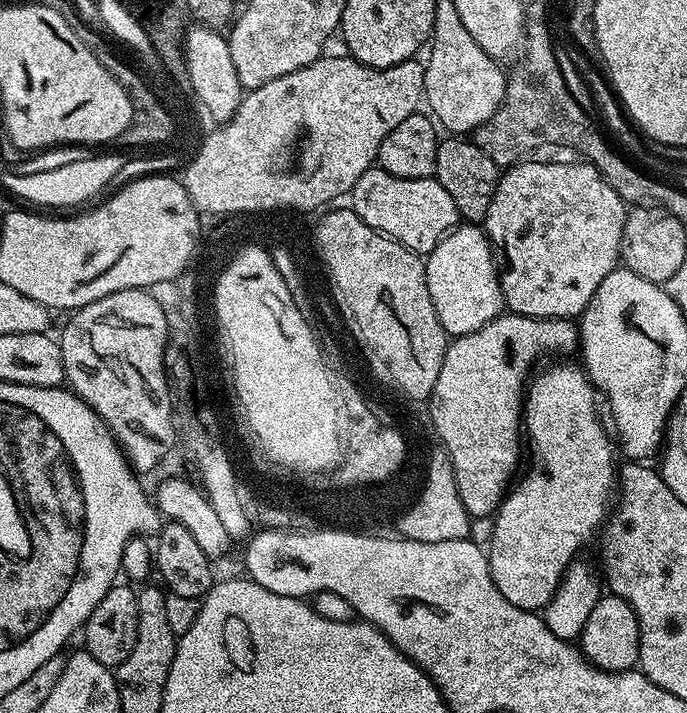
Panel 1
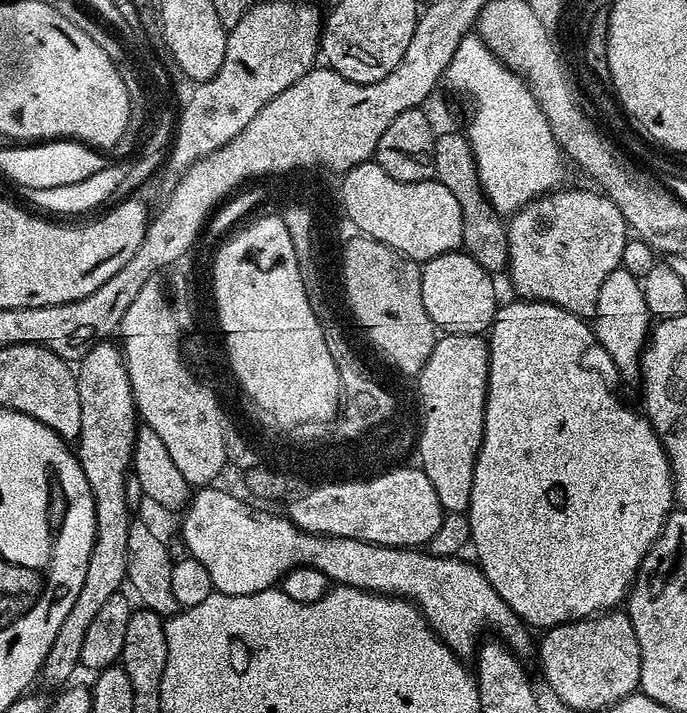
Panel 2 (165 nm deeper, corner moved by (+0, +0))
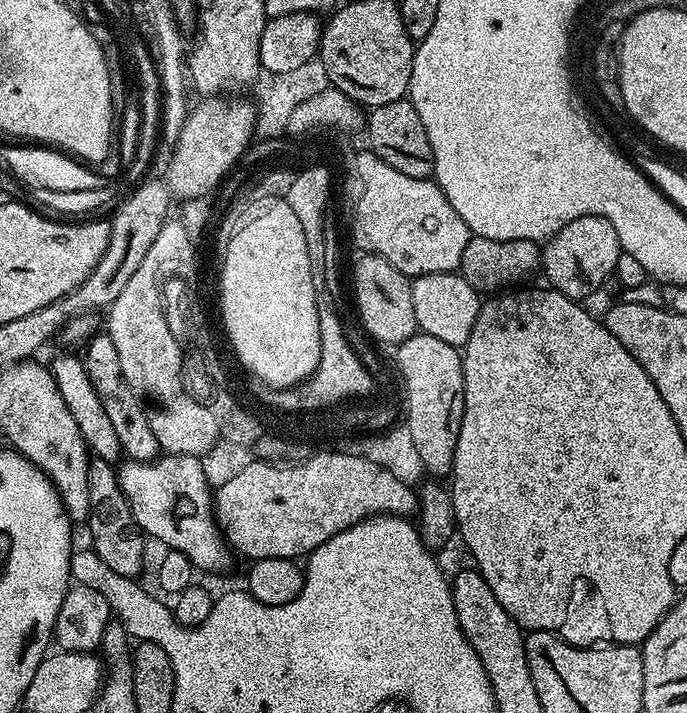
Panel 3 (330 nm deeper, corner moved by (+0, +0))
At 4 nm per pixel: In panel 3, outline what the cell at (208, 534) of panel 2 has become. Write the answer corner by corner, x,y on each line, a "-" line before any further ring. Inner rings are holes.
161,454
155,460
129,460
116,468
116,477
122,494
132,511
136,527
145,537
152,537
164,542
168,549
181,551
192,563
193,569
204,572
224,572
234,561
233,553
222,539
216,526
214,515
214,496
210,485
202,472
199,456
177,456

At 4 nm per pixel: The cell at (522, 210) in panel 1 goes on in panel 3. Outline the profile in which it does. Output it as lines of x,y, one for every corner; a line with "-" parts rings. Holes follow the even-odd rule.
583,216
574,218
558,234
549,236
542,248
542,275
557,292
566,294
577,302
587,301
591,292
596,292
604,284
604,279
616,271
616,263
622,249
618,234
614,234
611,219
606,216

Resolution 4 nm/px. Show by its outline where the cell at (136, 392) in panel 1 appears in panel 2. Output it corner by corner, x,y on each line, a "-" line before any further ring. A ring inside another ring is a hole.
115,343
95,344
84,355
84,359
79,361
76,381
78,402
82,406
78,455
82,474
86,474
86,482
90,482
94,498
96,533
94,546
90,550
90,562
86,562
86,579
82,582
82,590
78,590
74,606
70,606
70,614
66,614
62,626
58,626
58,634
54,634
54,646
50,646
50,654
46,654
42,669
42,680
48,684
60,684
59,686
67,685
71,681
68,679
80,668
82,641
86,638
90,621
96,617
99,608
109,598
117,596
123,589
120,587
125,587
126,584
126,538
130,511
126,506
124,478
129,475
132,466
132,447
138,427
136,402
132,396
124,353

